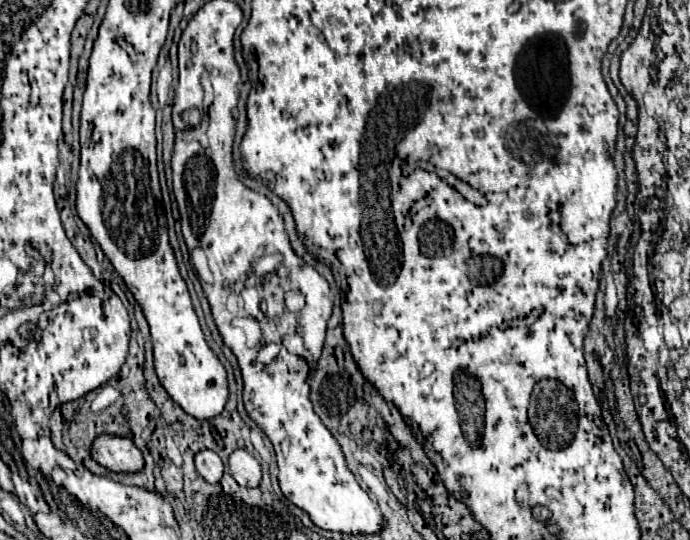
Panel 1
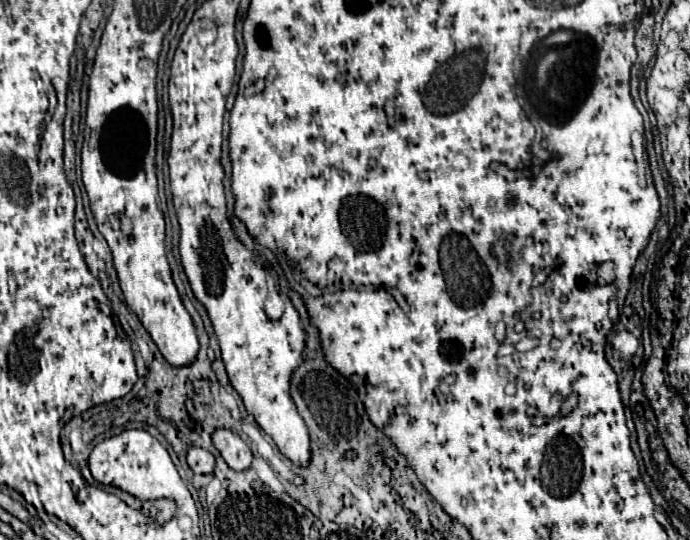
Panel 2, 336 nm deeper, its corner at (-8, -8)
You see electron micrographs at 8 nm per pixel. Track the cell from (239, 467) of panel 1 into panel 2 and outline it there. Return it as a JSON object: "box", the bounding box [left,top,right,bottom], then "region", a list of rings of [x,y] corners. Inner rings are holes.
{"box":[213,428,253,472],"region":[[[225,428],[217,430],[213,434],[213,444],[221,452],[221,456],[227,462],[229,468],[235,468],[237,472],[251,468],[251,464],[253,464],[253,452],[251,452],[251,448],[235,432],[225,430]]]}

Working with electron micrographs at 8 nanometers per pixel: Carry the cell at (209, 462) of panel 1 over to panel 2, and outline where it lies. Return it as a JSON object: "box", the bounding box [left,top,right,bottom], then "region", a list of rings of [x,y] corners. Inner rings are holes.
{"box":[187,448,215,474],"region":[[[191,448],[187,452],[187,464],[195,474],[213,474],[215,456],[203,448]]]}

